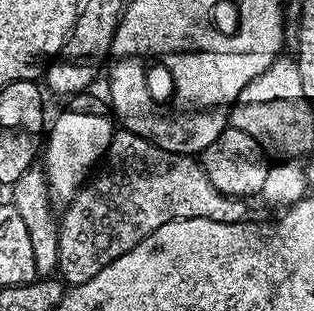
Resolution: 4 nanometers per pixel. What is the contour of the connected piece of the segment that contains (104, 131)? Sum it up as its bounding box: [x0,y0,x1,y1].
[44,103,116,204]

